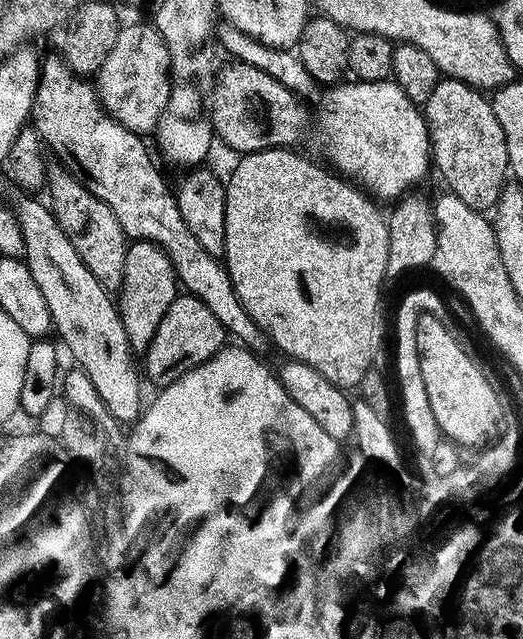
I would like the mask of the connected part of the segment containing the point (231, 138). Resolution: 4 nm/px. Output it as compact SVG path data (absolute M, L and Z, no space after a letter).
M228 61L228 64L219 68L216 76L216 90L212 92L212 129L217 140L220 139L235 153L247 153L250 151L265 151L271 147L287 147L295 148L296 143L300 143L308 135L308 111L304 108L305 100L295 95L290 89L286 89L286 85L282 85L278 81L274 81L274 77L270 77L270 73L264 73L262 69L258 69L254 65L248 65L239 61Z

